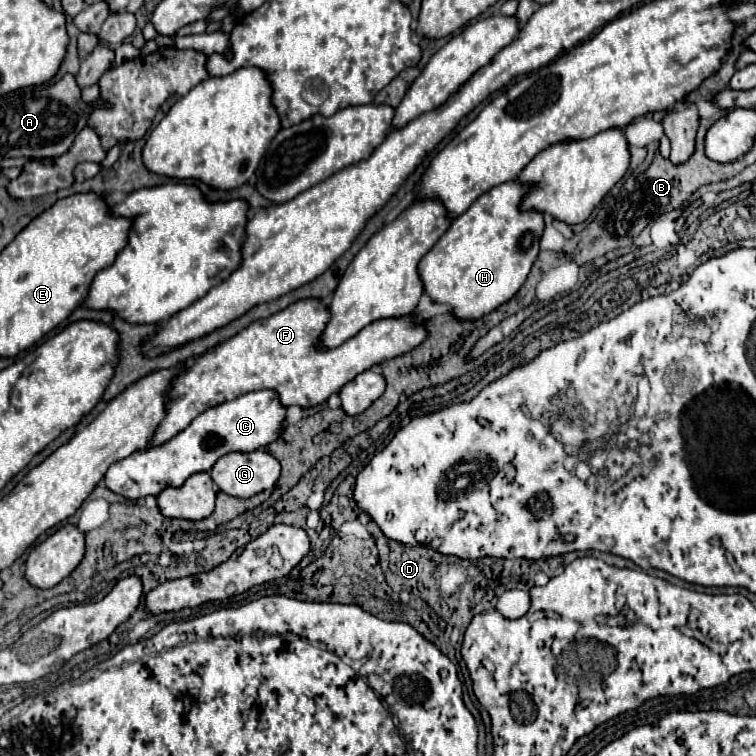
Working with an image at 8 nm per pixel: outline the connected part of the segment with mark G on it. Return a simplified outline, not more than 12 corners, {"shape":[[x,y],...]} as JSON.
{"shape":[[229,453],[211,469],[223,493],[247,499],[273,489],[271,453]]}

